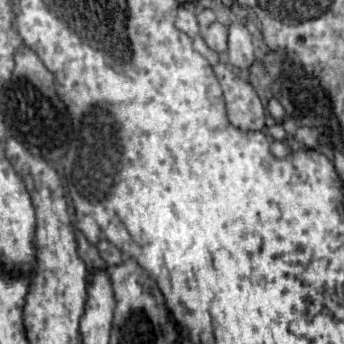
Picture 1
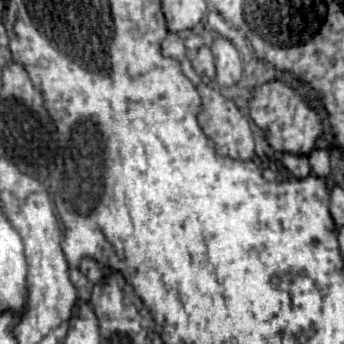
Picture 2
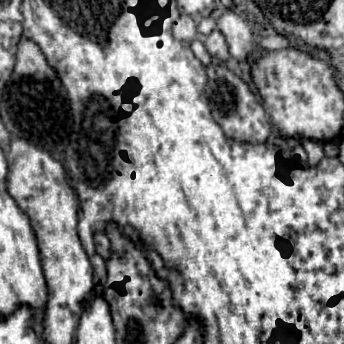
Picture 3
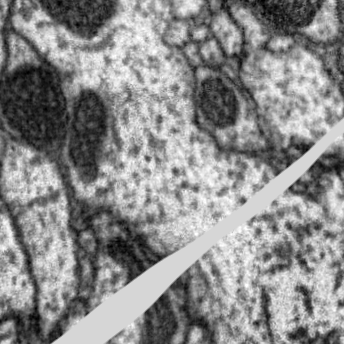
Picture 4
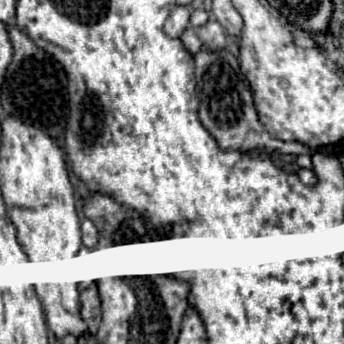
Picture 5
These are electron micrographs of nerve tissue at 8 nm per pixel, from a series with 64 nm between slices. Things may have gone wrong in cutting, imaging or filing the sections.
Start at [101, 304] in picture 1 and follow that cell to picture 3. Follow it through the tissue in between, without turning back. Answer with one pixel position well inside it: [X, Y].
[95, 334]

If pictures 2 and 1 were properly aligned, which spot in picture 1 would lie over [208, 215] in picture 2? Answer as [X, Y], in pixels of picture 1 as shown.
[221, 192]

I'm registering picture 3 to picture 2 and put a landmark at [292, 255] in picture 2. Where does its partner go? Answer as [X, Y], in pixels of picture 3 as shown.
[307, 235]

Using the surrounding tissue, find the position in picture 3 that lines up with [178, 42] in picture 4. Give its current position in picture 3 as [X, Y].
[183, 38]

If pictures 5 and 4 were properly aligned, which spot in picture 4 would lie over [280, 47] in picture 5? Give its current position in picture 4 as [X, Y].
[275, 48]

